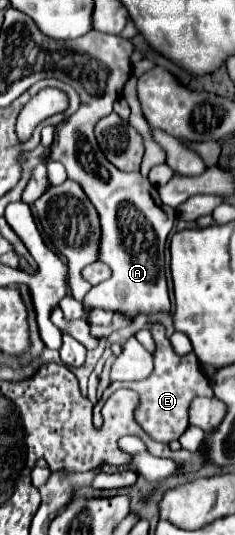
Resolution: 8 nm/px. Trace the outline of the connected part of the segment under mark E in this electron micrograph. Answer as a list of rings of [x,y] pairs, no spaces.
[[[160,322],[152,324],[150,328],[152,332],[152,338],[156,342],[156,350],[154,350],[154,370],[150,374],[150,378],[142,380],[142,382],[114,382],[110,384],[102,398],[98,400],[98,404],[94,406],[94,426],[100,428],[102,426],[102,406],[104,402],[108,400],[108,396],[112,392],[116,392],[118,388],[130,388],[138,394],[140,402],[134,410],[134,420],[142,426],[144,432],[148,432],[154,440],[158,442],[172,442],[172,440],[178,440],[186,428],[188,428],[188,406],[192,402],[192,398],[196,396],[208,396],[212,398],[214,392],[212,392],[212,386],[210,386],[210,380],[208,376],[202,372],[200,368],[200,362],[196,358],[196,354],[186,354],[186,356],[178,356],[172,346],[170,346],[170,340],[166,338],[166,330]]]

